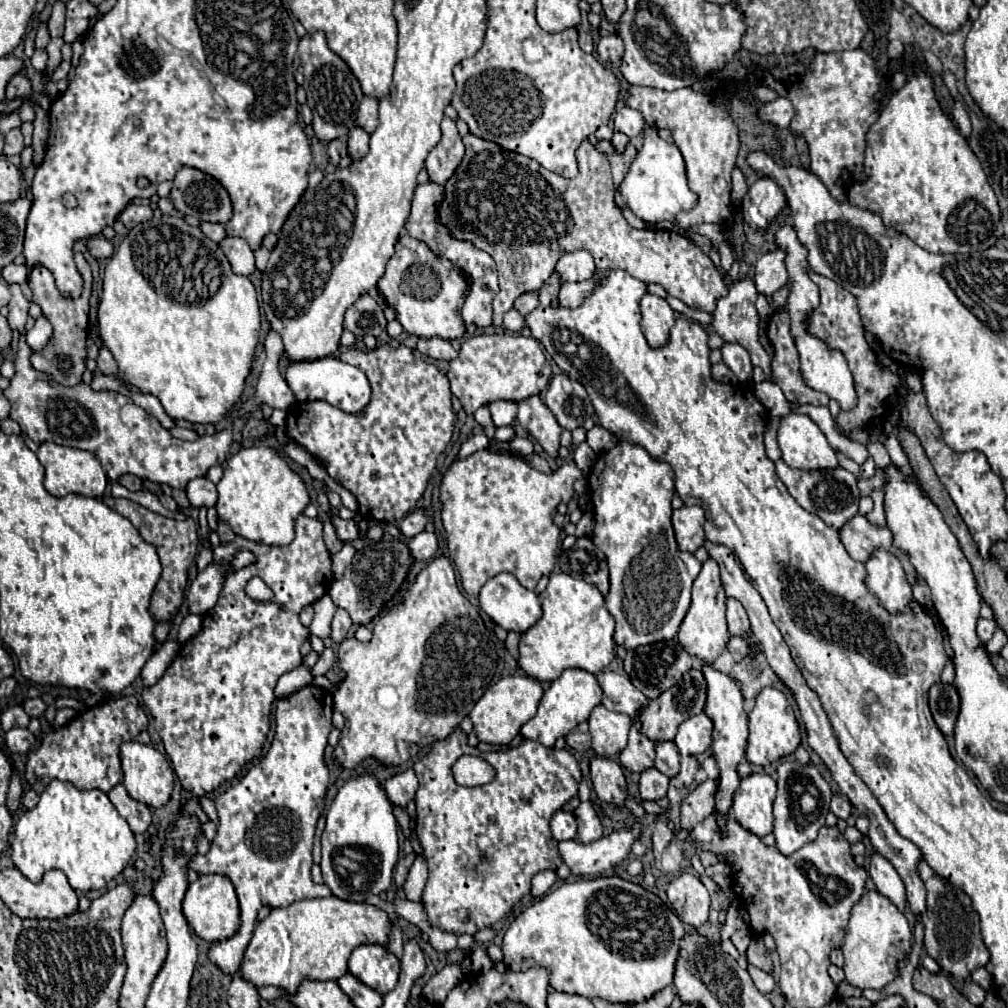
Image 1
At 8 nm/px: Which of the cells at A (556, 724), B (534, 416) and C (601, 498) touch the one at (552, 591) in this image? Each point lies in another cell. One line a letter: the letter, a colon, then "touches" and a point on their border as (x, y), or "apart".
A: touches (573, 667)
B: apart
C: touches (613, 618)

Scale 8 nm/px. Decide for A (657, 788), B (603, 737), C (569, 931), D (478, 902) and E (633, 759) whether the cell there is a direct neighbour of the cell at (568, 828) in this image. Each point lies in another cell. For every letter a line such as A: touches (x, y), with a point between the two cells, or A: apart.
A: apart
B: apart
C: apart
D: touches (550, 826)
E: apart

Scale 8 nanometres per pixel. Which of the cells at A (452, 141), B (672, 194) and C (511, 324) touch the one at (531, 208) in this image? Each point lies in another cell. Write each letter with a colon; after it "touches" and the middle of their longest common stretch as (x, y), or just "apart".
A: touches (459, 163)
B: touches (613, 200)
C: touches (504, 314)

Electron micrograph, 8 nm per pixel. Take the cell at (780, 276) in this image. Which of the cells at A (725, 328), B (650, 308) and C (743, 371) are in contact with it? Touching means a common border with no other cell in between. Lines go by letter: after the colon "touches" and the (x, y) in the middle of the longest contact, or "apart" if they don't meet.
A: touches (755, 287)
B: apart
C: apart

